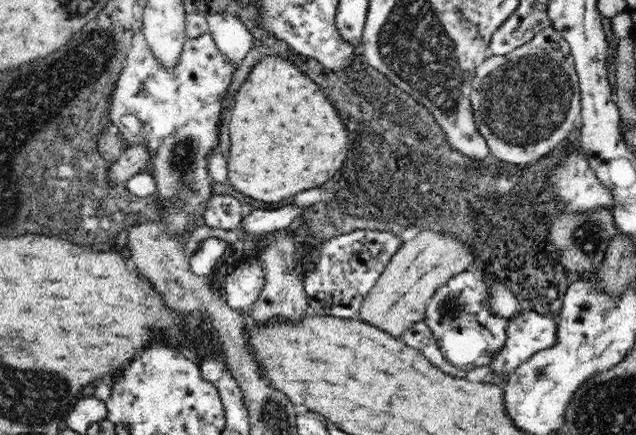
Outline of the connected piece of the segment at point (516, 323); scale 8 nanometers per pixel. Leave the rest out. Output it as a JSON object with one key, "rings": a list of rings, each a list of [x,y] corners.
{"rings":[[[524,310],[507,326],[507,343],[488,365],[490,371],[510,375],[537,351],[556,342],[557,319],[545,313]]]}

